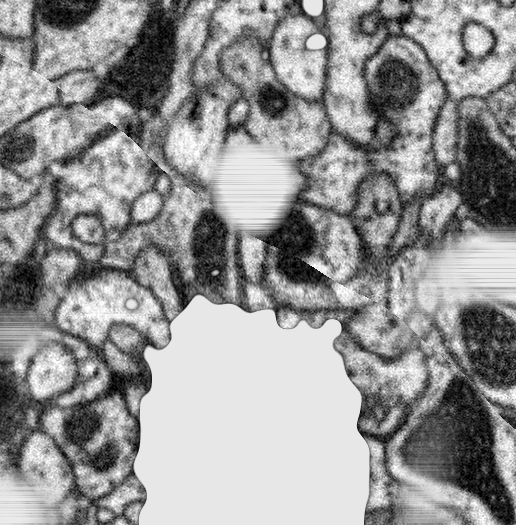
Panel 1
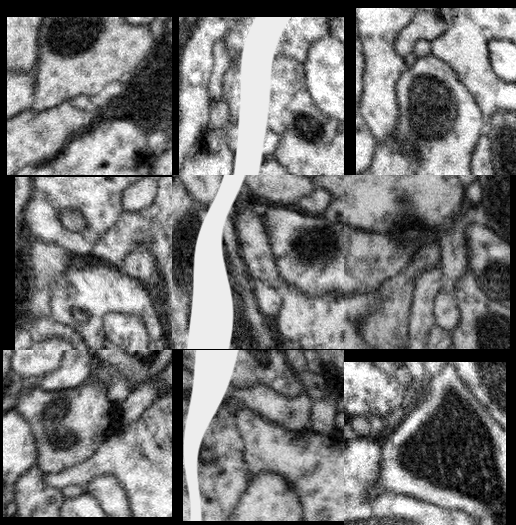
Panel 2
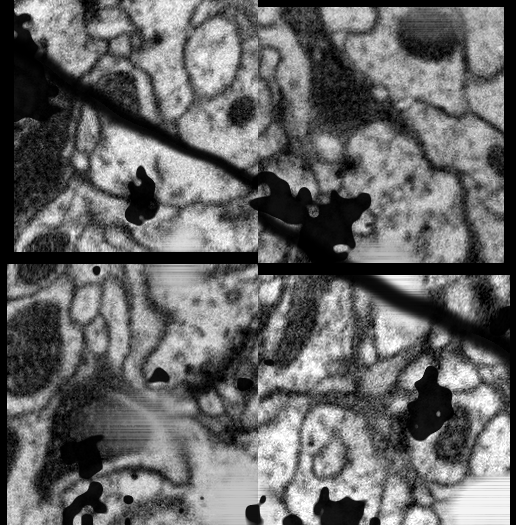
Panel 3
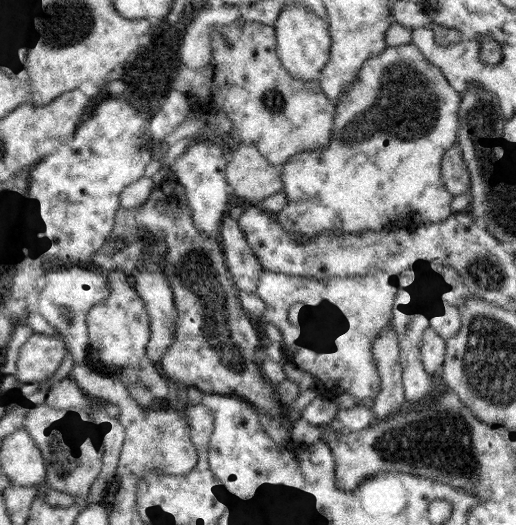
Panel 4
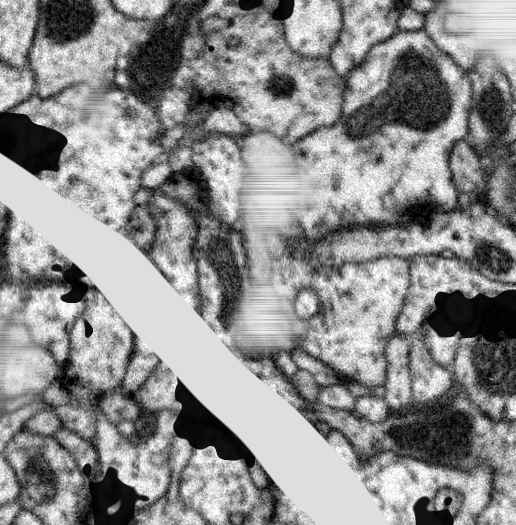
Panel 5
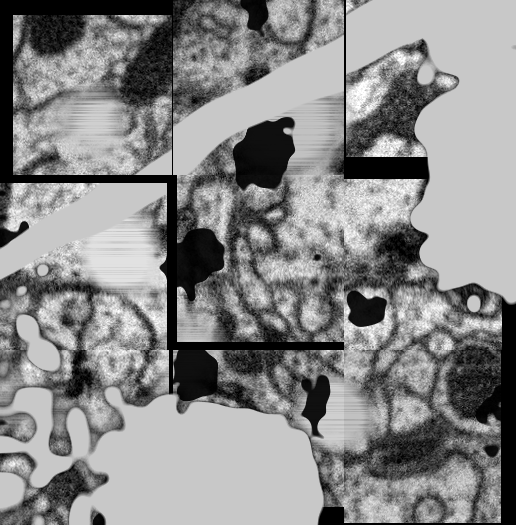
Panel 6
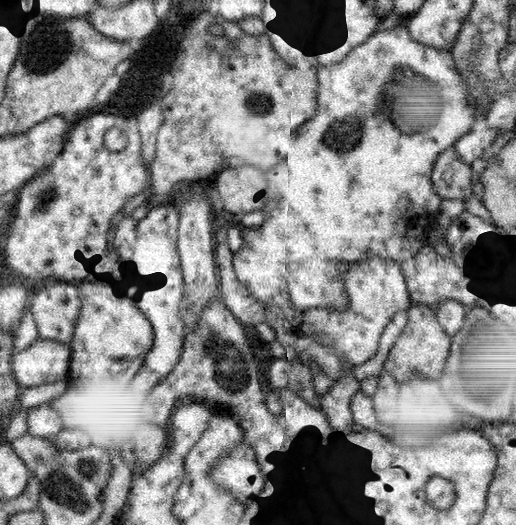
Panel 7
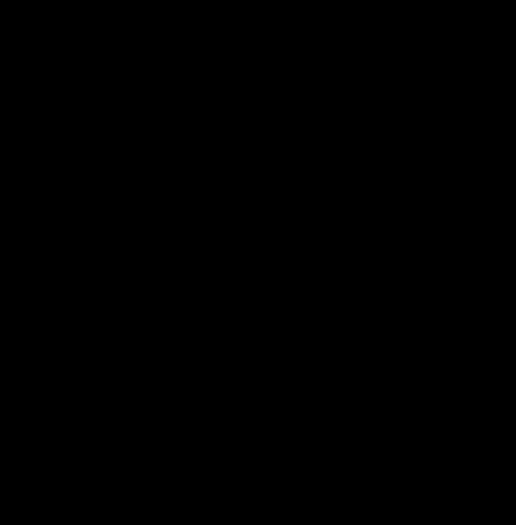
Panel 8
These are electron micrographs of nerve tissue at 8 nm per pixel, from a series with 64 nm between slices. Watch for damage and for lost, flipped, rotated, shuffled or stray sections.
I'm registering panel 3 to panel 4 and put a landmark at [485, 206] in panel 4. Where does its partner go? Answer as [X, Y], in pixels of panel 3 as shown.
[58, 171]

